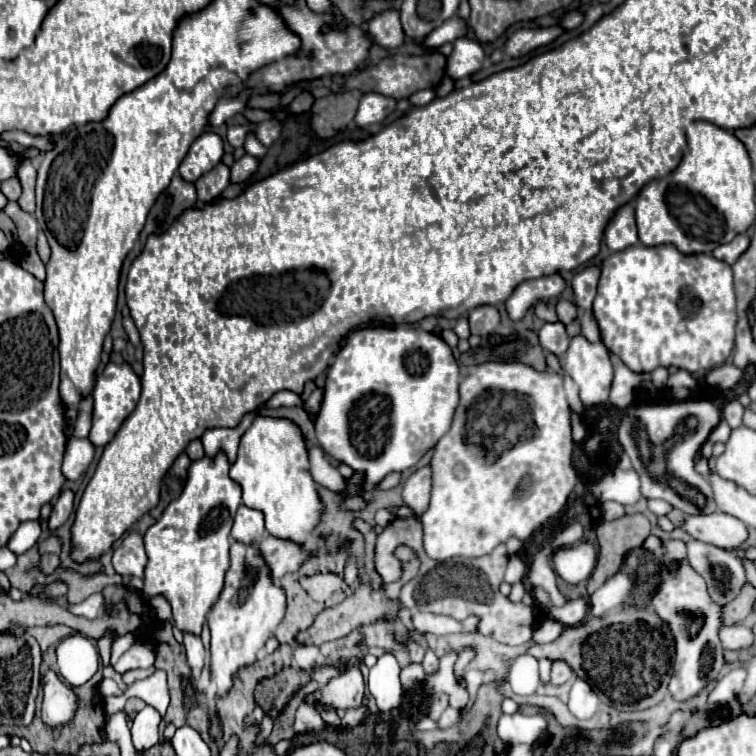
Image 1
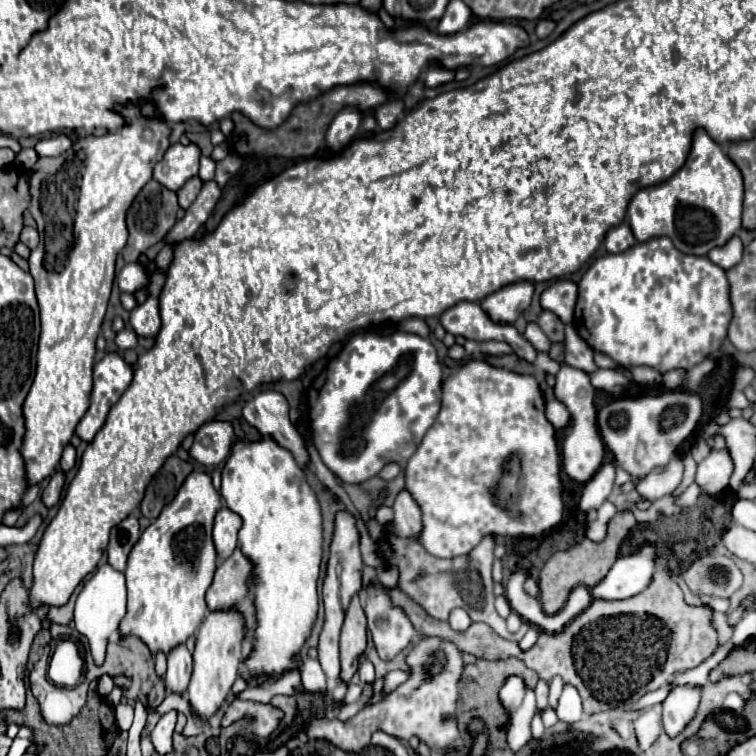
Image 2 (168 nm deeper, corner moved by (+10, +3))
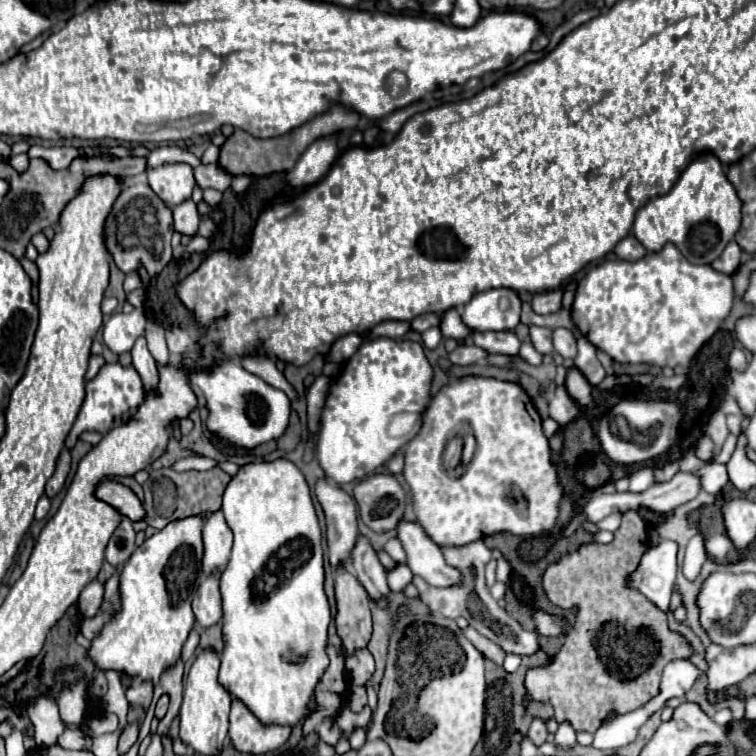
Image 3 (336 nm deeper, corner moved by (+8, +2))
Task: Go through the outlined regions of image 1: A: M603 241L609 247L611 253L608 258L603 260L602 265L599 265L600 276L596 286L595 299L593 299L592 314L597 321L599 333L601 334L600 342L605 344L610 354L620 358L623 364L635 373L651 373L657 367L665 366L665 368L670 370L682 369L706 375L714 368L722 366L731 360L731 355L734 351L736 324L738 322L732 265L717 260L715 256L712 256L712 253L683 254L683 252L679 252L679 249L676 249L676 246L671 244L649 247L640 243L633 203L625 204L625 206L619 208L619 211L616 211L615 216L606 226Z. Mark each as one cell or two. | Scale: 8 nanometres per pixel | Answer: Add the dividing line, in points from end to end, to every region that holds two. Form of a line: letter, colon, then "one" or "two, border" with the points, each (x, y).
A: two, border (639, 243), (637, 242), (625, 249), (611, 252)

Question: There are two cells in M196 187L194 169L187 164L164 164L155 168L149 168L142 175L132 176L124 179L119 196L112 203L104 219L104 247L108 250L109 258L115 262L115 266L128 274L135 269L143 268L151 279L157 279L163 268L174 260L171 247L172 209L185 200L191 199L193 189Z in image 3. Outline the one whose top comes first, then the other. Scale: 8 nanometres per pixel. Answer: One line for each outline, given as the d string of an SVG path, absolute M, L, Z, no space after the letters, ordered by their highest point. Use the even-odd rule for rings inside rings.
M164 164L146 170L152 192L160 198L164 207L173 209L191 199L196 182L194 169L187 164Z
M146 173L124 179L119 196L113 201L112 208L104 219L104 247L107 248L109 258L115 262L115 266L123 274L143 268L151 279L157 279L163 268L174 260L171 249L173 233L172 209L164 207L160 198L155 195L155 192L151 191Z

